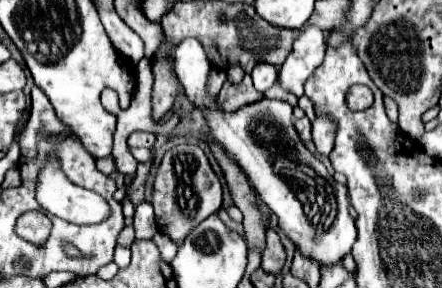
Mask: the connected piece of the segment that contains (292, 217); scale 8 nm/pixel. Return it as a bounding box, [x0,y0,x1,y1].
[175,39,357,265]

